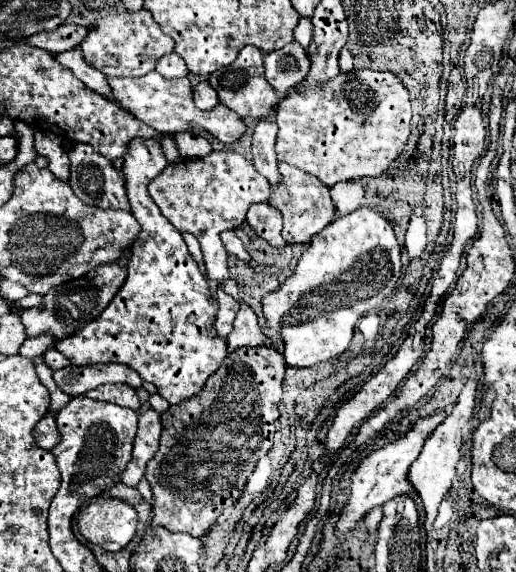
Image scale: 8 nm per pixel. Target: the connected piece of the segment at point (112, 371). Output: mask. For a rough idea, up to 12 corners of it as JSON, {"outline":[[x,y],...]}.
{"outline":[[123,364],[69,366],[53,374],[69,396],[101,384],[141,386]]}

